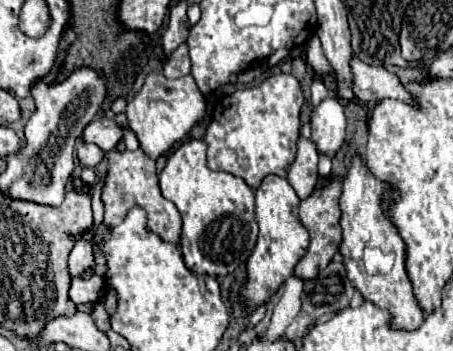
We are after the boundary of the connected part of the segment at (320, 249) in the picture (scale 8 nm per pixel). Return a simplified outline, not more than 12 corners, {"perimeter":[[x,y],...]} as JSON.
{"perimeter":[[332,180],[300,202],[310,232],[294,274],[314,278],[342,242],[340,192]]}

